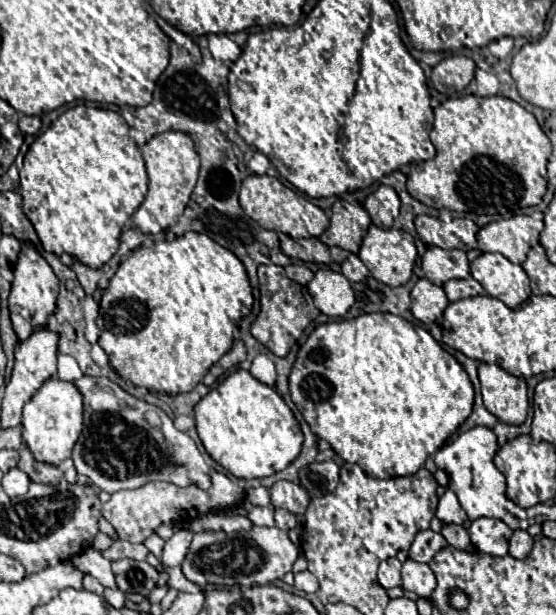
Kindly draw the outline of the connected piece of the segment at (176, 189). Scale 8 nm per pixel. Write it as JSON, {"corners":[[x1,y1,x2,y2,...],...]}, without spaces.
{"corners":[[184,132,156,134,150,142,140,146,140,152,148,170,148,194,138,210,132,214,132,224,144,234,158,234,174,226,178,222,178,216,184,212,198,180,200,158,194,150,192,138]]}

